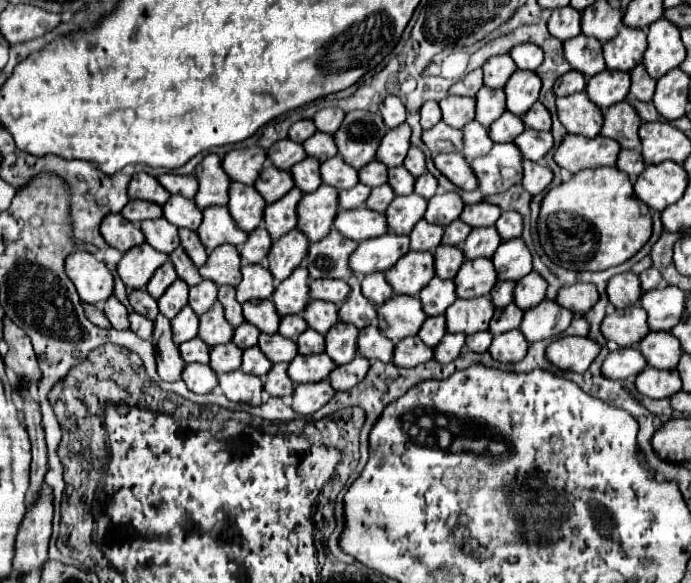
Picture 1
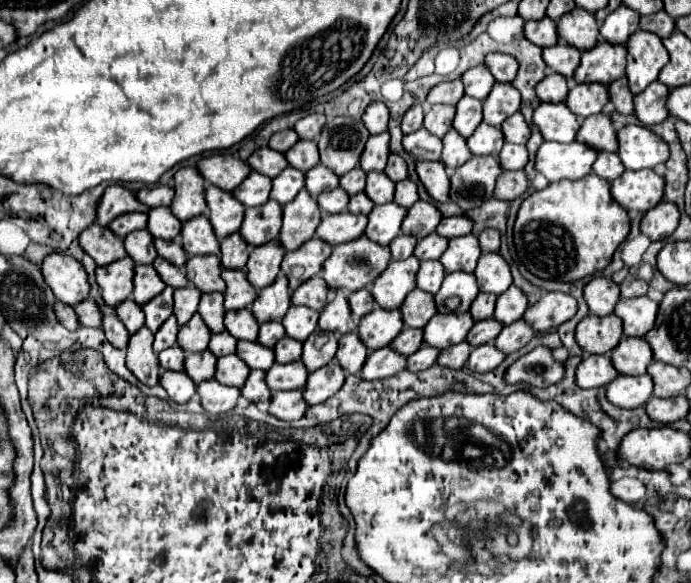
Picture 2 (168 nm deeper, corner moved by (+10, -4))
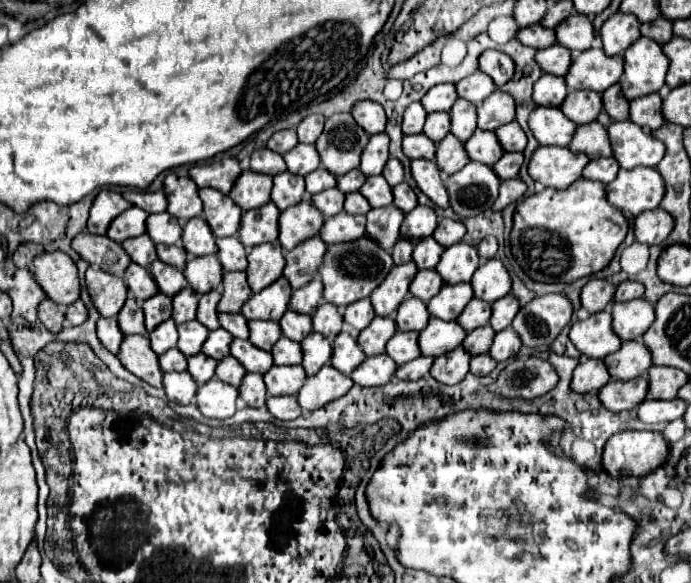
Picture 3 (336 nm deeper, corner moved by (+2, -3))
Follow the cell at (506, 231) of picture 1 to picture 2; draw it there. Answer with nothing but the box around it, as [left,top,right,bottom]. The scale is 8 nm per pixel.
[479,229,501,253]

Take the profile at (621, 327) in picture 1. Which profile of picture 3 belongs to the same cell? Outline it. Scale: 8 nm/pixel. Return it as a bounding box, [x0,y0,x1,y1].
[569,312,621,358]

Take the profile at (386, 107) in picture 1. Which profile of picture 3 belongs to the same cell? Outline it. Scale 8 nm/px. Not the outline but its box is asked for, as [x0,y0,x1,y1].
[351,100,387,134]

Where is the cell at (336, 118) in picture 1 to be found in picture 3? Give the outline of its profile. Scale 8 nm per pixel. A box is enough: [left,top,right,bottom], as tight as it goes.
[297,114,325,144]

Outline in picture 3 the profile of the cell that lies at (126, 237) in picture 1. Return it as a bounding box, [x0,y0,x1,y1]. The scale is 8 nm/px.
[73,232,131,276]

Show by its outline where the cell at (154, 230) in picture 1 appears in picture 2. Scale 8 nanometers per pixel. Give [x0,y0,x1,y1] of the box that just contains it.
[123,229,157,265]

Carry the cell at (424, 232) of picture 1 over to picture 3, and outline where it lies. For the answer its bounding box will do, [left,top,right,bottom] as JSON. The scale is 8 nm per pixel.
[391,238,415,264]

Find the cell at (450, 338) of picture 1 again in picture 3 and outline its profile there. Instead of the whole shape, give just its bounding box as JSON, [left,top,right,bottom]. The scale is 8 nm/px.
[395,356,435,380]

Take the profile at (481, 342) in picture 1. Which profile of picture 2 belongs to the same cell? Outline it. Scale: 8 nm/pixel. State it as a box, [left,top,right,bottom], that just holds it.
[437,341,471,369]

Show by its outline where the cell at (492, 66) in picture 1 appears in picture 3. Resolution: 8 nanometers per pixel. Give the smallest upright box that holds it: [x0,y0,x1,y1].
[457,70,495,104]

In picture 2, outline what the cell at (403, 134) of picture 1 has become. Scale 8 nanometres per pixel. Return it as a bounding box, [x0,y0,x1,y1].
[361,131,389,173]

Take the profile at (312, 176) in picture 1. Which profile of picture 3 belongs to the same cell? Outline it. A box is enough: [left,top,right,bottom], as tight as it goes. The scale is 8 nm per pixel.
[271,172,305,210]

